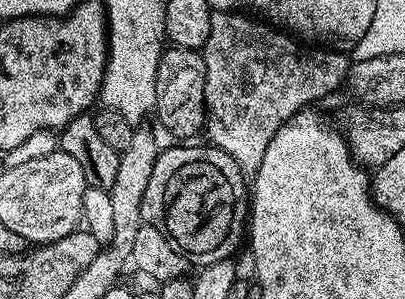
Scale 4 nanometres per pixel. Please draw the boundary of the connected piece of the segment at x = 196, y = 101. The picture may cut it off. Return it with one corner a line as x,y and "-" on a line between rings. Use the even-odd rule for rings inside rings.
169,46
160,54
155,74
154,117
163,130
175,138
190,137
203,130
206,123
205,59
200,51

